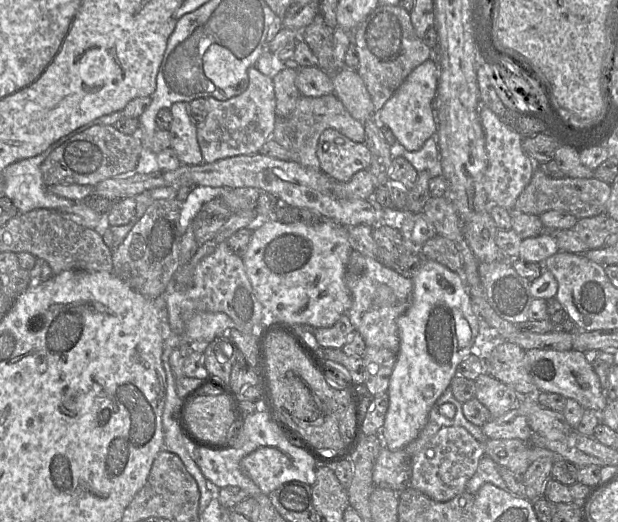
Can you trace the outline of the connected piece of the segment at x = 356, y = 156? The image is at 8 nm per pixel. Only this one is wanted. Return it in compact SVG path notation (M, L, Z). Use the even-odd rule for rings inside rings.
M326 129L320 135L316 155L320 163L320 170L336 182L349 181L355 173L368 169L371 164L370 151L364 142L354 142L335 129Z

